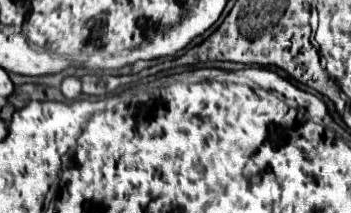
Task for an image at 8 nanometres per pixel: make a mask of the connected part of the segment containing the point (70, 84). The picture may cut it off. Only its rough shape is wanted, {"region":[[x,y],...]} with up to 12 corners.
{"region":[[74,76],[62,82],[66,100],[80,96],[80,80]]}

